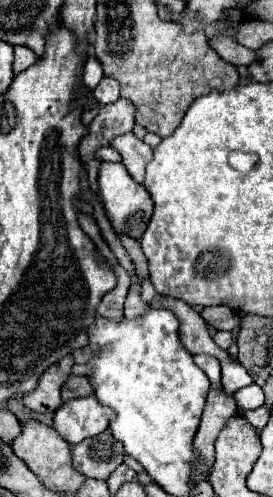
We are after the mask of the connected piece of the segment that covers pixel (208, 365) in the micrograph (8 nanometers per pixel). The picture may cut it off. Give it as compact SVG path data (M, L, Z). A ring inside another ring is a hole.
M208 354L194 356L194 362L206 372L212 388L218 388L220 386L220 362L214 356L208 356Z

